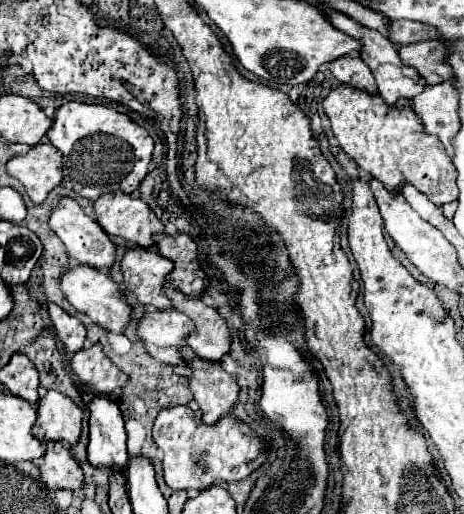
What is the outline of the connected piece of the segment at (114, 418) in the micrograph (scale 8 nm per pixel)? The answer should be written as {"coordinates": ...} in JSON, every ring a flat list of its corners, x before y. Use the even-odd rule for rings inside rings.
{"coordinates":[[82,394,82,398,90,410,88,462,94,468,124,470,128,464,128,452,120,408,116,402,102,396]]}

